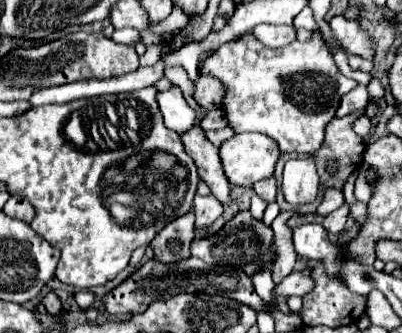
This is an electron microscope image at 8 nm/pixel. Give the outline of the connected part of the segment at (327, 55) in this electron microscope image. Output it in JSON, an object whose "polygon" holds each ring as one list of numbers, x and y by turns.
{"polygon":[[313,31,311,39,307,39,305,43,295,41,281,49,269,49,263,43,259,43,257,39,253,39,253,35,245,35,245,39,241,39,241,43,237,43,237,41,223,43,217,49,217,53,201,65,201,75,217,77,221,83,225,83,227,95,223,99,223,111,229,119,229,127,235,133,257,131,257,133,269,135,279,143,281,153,289,153,289,151,307,153,307,155,317,153,317,149,321,147,321,143,325,139,325,127,335,117,341,97,347,91,357,87,357,81,345,77,337,69,331,51,327,49,327,45,323,43,323,39,317,31]]}

